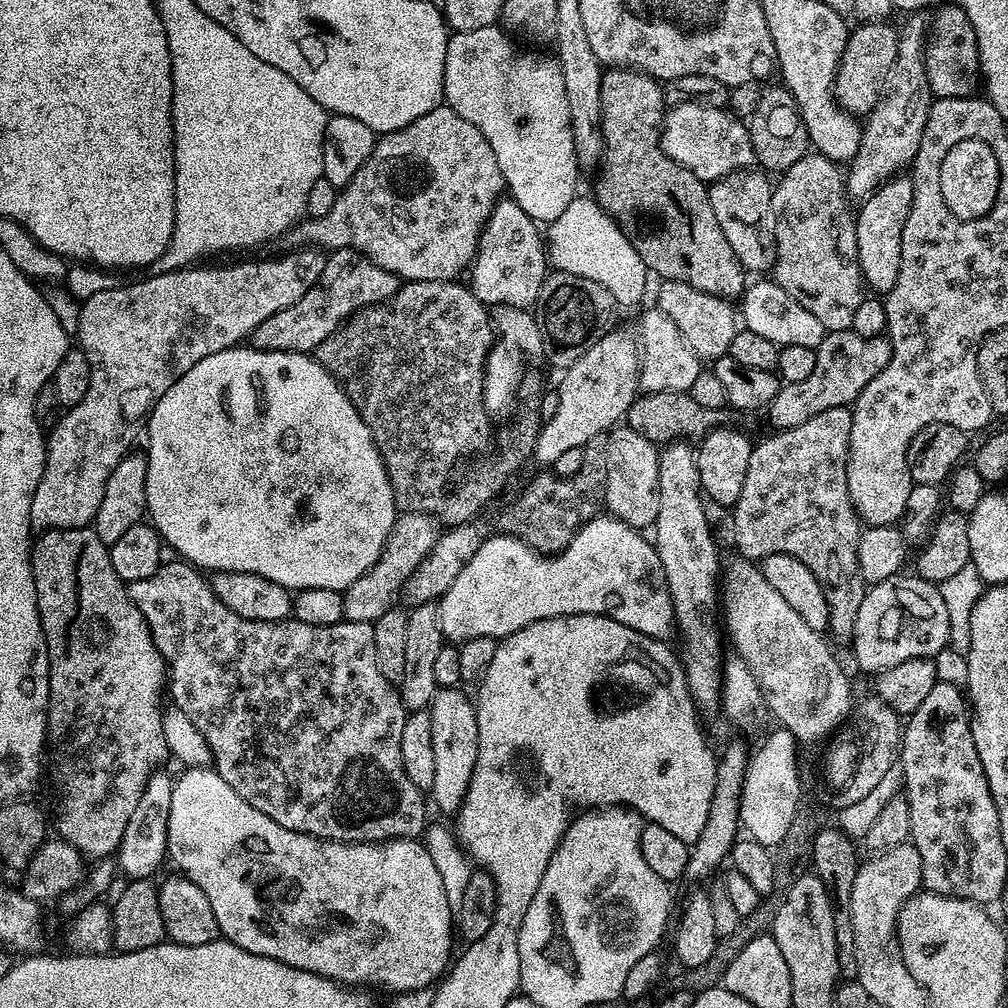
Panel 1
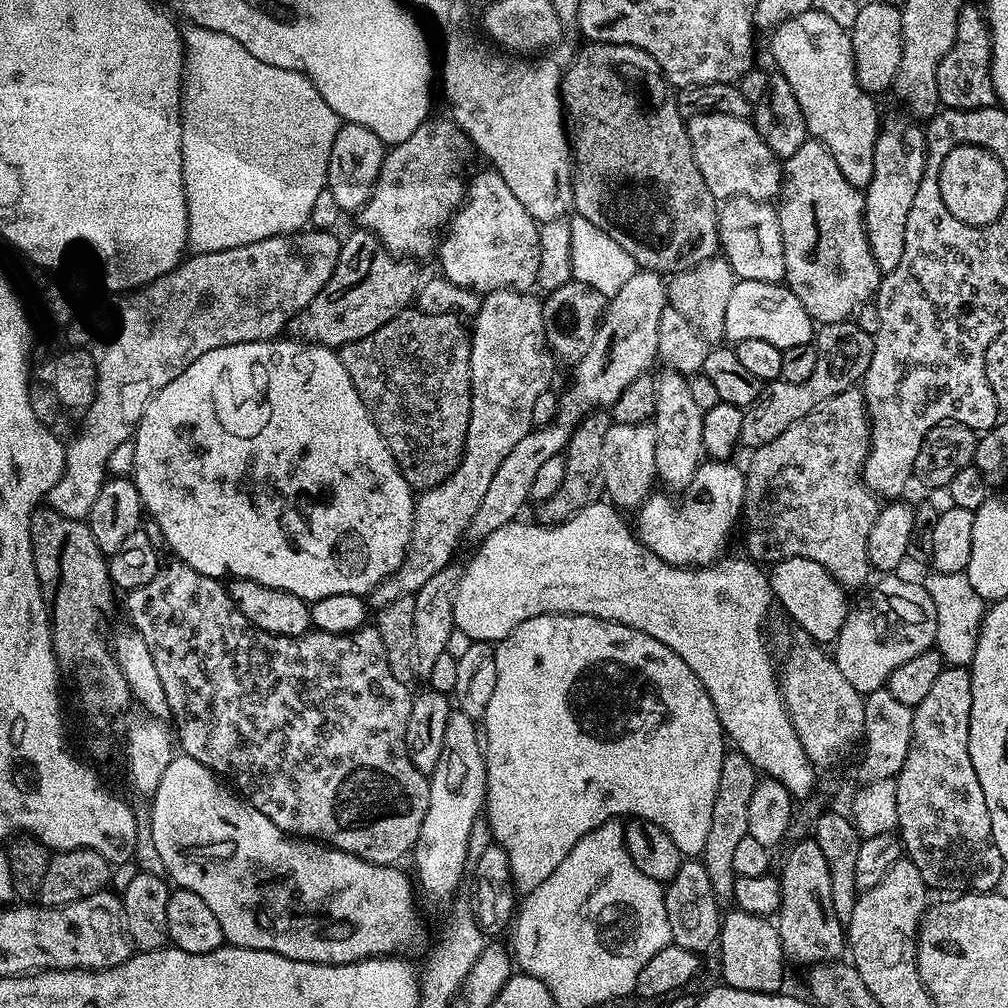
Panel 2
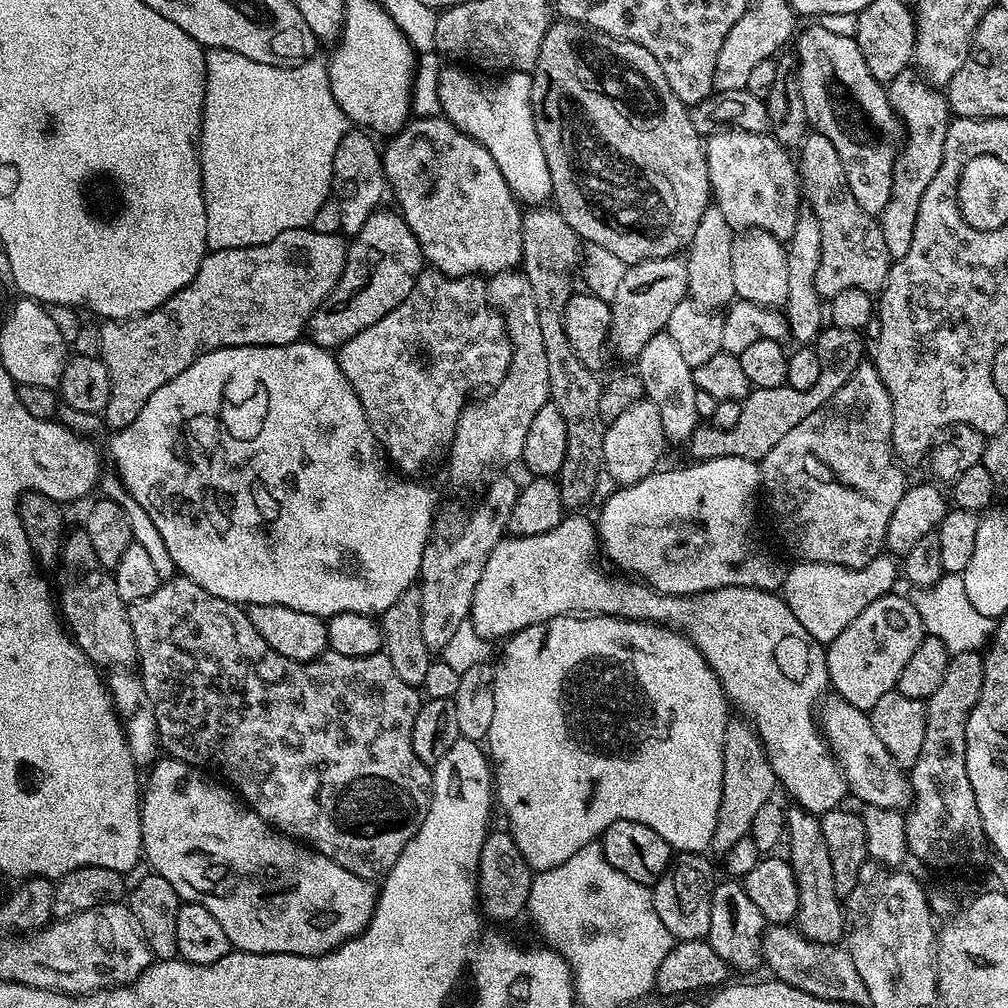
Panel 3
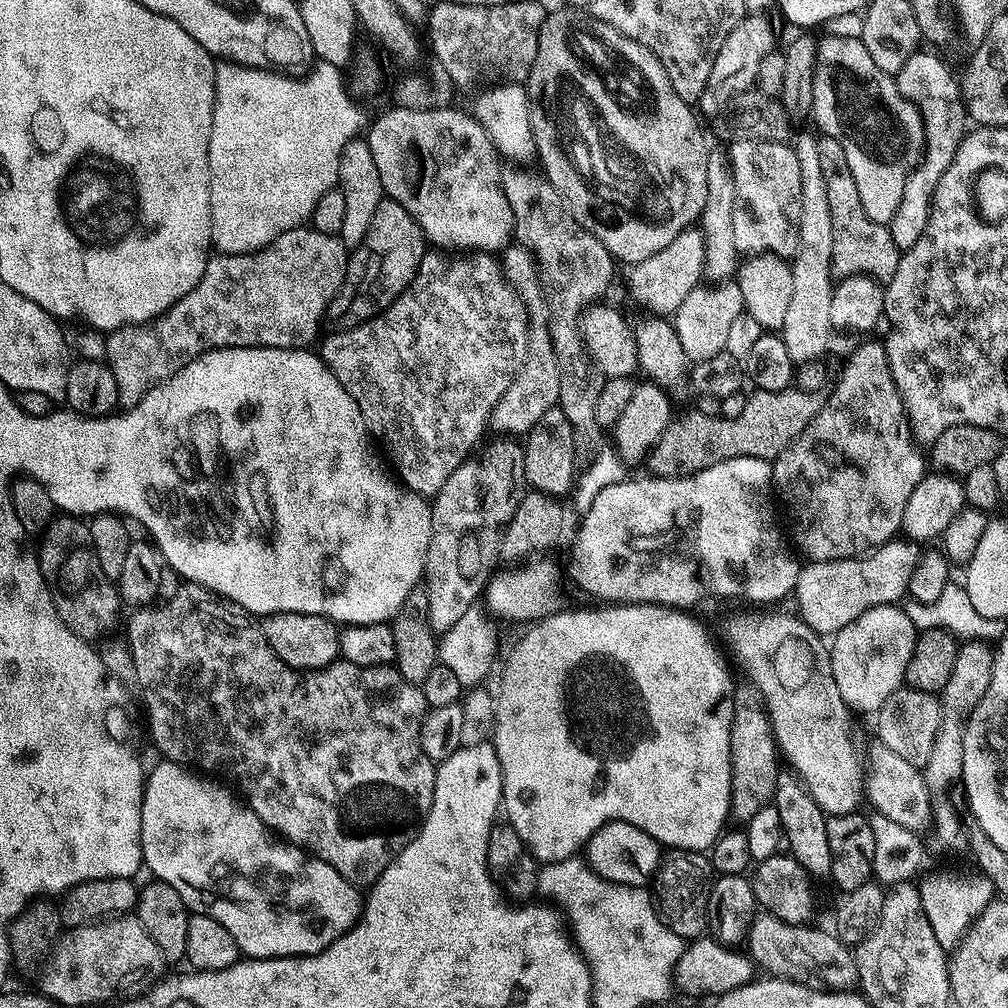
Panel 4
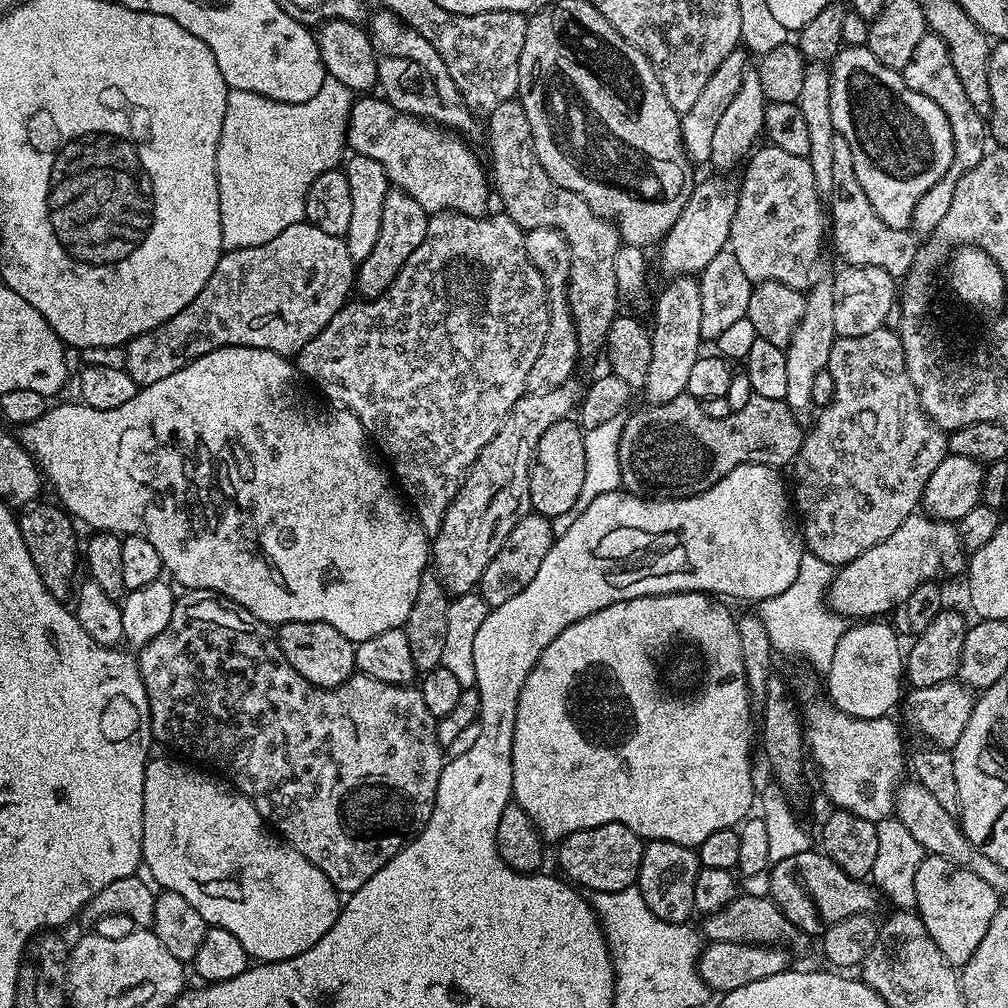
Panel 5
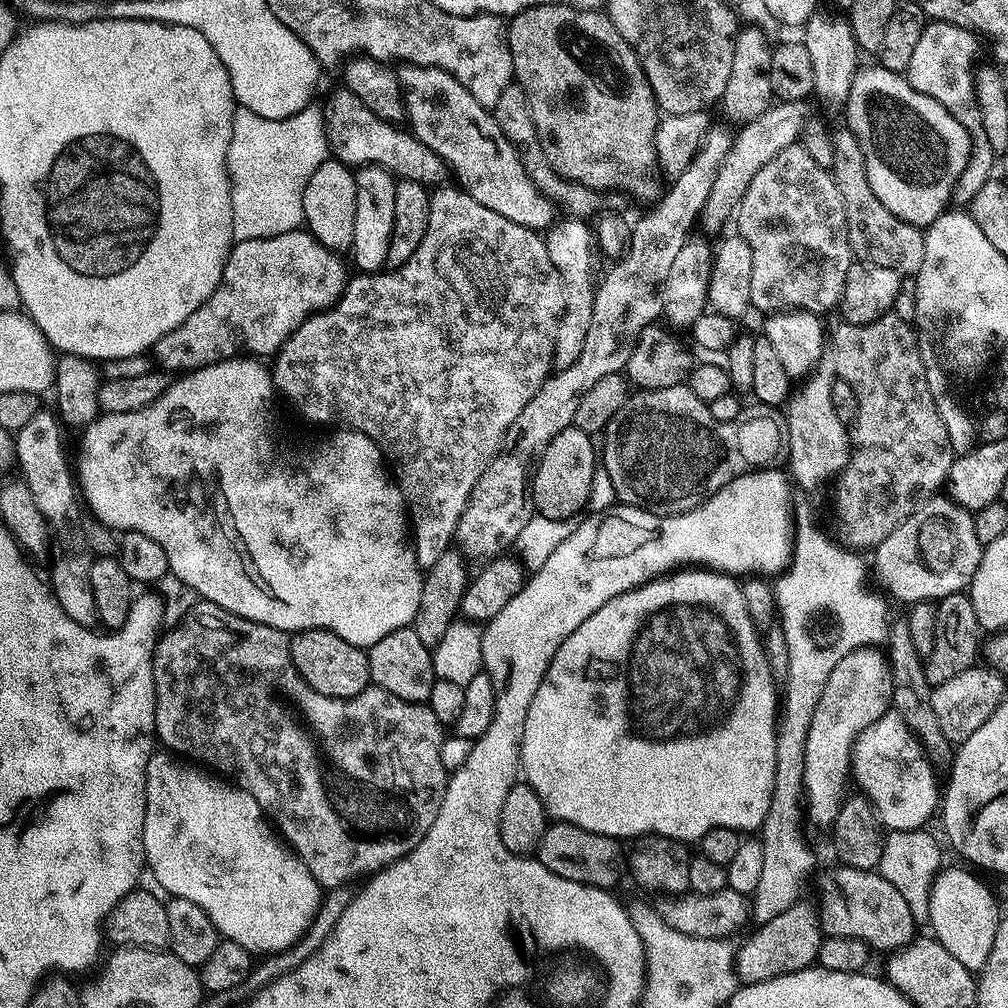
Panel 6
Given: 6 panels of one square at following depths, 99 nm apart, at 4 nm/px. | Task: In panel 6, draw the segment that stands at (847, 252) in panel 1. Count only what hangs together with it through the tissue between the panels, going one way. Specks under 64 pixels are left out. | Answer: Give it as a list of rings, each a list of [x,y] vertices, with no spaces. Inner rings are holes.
[[[840,126],[832,132],[834,146],[834,162],[831,174],[838,186],[838,194],[842,194],[842,206],[846,212],[846,234],[853,257],[862,263],[873,263],[874,266],[889,267],[899,272],[901,277],[911,277],[922,266],[922,254],[926,254],[924,232],[913,224],[902,222],[870,190],[870,182],[866,178],[866,162],[862,158],[862,148],[858,146],[858,138],[846,126]]]

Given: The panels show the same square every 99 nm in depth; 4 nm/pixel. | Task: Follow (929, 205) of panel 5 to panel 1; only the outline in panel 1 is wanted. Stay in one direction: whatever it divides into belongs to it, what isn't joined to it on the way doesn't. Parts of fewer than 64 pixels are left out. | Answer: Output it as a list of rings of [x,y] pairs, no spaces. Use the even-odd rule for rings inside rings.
[[[897,174],[885,180],[855,213],[858,262],[865,285],[873,293],[886,294],[898,282],[898,266],[902,262],[902,226],[906,226],[913,198],[911,179],[907,175]]]

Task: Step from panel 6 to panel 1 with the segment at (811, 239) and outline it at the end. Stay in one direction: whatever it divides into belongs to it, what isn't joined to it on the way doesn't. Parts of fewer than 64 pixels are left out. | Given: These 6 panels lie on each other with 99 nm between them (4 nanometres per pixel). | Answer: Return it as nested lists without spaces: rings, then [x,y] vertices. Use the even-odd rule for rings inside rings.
[[[683,102],[673,103],[664,114],[660,145],[666,155],[674,158],[674,162],[686,166],[686,170],[690,170],[705,182],[723,180],[732,172],[748,170],[756,164],[747,123],[723,108],[707,108],[701,104]]]

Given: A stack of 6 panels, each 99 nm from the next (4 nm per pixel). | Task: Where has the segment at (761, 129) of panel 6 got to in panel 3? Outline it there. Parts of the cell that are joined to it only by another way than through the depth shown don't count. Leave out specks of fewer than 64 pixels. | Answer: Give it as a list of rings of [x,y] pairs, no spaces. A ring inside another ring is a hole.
[[[679,255],[654,258],[641,264],[633,264],[625,270],[625,277],[619,283],[611,300],[612,330],[610,344],[622,359],[635,361],[642,346],[654,338],[654,334],[665,331],[674,306],[688,296],[688,265]]]

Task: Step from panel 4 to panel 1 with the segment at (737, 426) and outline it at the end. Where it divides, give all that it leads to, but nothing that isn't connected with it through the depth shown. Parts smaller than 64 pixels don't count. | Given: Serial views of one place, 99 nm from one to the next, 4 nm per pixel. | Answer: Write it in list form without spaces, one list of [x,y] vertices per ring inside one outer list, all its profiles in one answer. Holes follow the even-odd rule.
[[[851,330],[828,332],[816,348],[814,370],[806,377],[806,382],[781,383],[778,394],[766,409],[772,419],[772,428],[783,430],[802,426],[806,418],[822,414],[822,410],[842,408],[855,404],[858,394],[874,382],[877,374],[884,369],[892,357],[892,342],[887,335],[862,338],[862,334]]]

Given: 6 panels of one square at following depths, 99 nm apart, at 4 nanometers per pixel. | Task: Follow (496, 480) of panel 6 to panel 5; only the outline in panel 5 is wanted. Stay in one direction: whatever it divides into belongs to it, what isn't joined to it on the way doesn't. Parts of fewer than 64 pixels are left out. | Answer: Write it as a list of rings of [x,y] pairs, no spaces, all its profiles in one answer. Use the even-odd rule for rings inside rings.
[[[575,379],[567,380],[562,386],[545,392],[528,392],[510,410],[510,414],[502,422],[498,434],[490,438],[490,442],[478,454],[478,458],[464,475],[458,494],[450,502],[446,514],[442,518],[442,530],[434,537],[430,544],[430,564],[440,576],[442,586],[448,591],[449,597],[457,597],[473,591],[482,578],[482,570],[494,562],[494,554],[502,550],[502,542],[514,530],[514,526],[521,516],[527,516],[533,511],[530,498],[530,478],[533,465],[533,456],[539,438],[546,430],[559,420],[569,419],[574,409],[579,405],[582,395],[581,385],[576,385]]]

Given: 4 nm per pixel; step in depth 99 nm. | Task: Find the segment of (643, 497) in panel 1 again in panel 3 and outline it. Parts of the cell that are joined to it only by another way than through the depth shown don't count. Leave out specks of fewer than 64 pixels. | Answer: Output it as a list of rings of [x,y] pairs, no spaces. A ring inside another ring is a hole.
[[[642,399],[630,406],[630,410],[604,429],[602,454],[604,455],[603,469],[613,476],[617,485],[642,482],[651,472],[661,467],[660,459],[664,456],[666,441],[662,430],[662,414],[660,408],[654,406],[650,399]]]

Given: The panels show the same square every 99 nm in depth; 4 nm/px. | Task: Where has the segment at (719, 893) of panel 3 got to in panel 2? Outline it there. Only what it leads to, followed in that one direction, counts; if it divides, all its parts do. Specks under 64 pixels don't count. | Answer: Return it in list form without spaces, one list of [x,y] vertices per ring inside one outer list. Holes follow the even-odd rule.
[[[739,910],[725,911],[720,921],[720,968],[729,988],[751,992],[780,992],[784,984],[786,957],[780,932],[771,919]]]

